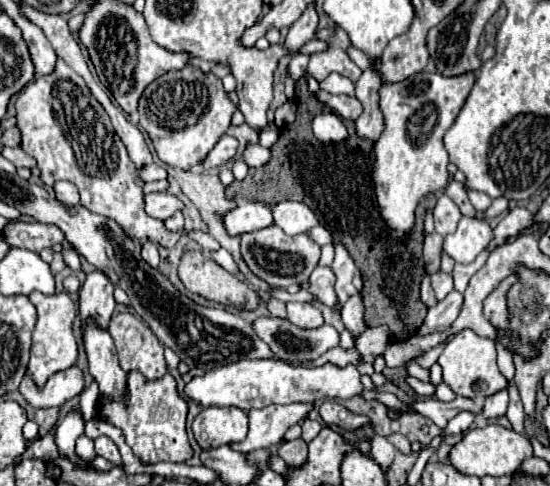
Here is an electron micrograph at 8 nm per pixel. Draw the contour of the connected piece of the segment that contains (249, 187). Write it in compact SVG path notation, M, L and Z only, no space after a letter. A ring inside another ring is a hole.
M305 77L297 81L295 99L299 103L299 121L303 121L301 137L297 135L297 127L285 125L279 141L271 147L269 163L263 167L249 167L243 181L233 181L225 189L225 197L235 201L265 201L269 205L277 205L281 201L301 201L311 207L311 211L319 217L319 223L333 235L333 241L347 247L357 269L361 271L365 323L369 327L387 325L391 341L405 341L419 331L427 315L427 307L419 297L419 285L425 277L423 221L425 211L433 207L437 197L427 197L419 203L415 229L411 231L409 239L385 251L385 225L377 215L377 203L373 203L373 179L369 175L369 167L373 163L371 141L359 139L353 127L349 127L349 137L339 145L321 143L311 131L311 121L323 111L323 105L317 103L315 95L307 89Z

